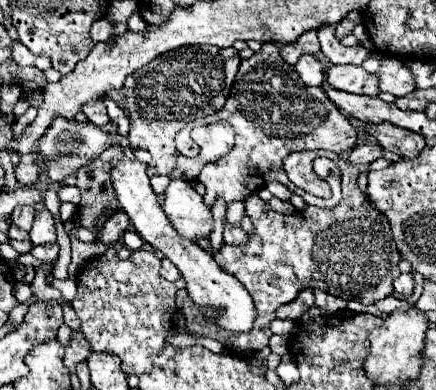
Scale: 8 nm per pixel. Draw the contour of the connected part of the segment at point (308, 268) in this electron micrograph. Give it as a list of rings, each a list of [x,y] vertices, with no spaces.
[[[342,160],[342,200],[332,210],[306,206],[304,210],[284,216],[272,212],[256,194],[250,194],[244,200],[246,214],[254,224],[250,242],[246,246],[224,244],[214,258],[222,270],[236,276],[250,292],[258,310],[254,328],[244,334],[222,330],[212,322],[212,314],[204,314],[204,308],[194,306],[190,296],[184,290],[178,290],[176,304],[186,318],[188,332],[220,340],[228,352],[254,354],[268,346],[268,324],[274,320],[274,310],[292,302],[302,288],[320,288],[342,300],[358,300],[362,304],[374,304],[390,296],[394,292],[392,282],[400,276],[398,262],[402,260],[392,240],[390,226],[348,226],[348,220],[378,216],[358,188],[358,174],[360,170],[356,166]]]

